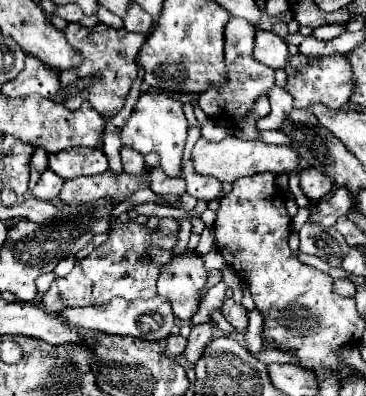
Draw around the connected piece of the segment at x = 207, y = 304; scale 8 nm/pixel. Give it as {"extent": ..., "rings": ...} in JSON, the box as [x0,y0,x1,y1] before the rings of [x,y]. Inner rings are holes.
{"extent":[191,280,227,325],"rings":[[[222,280],[209,290],[207,296],[200,303],[199,310],[191,319],[193,325],[213,321],[210,313],[214,310],[221,310],[226,289],[227,286]]]}

